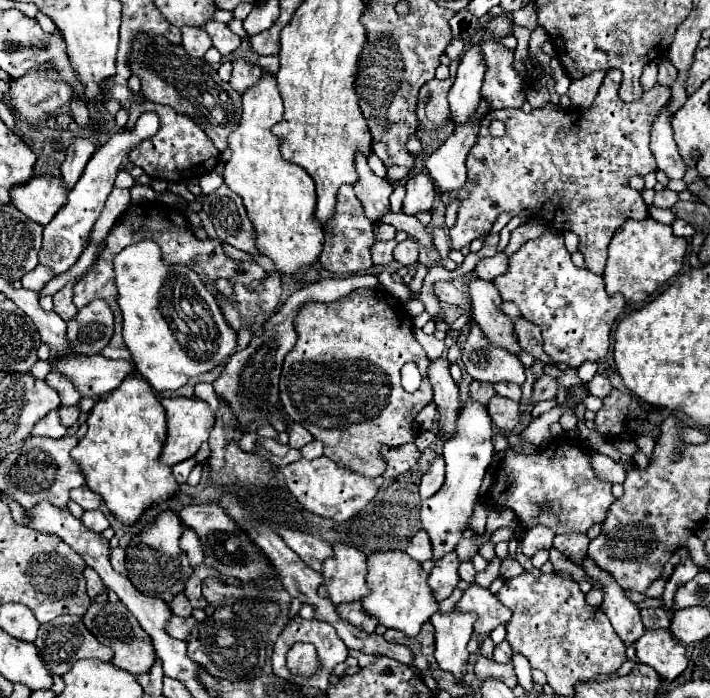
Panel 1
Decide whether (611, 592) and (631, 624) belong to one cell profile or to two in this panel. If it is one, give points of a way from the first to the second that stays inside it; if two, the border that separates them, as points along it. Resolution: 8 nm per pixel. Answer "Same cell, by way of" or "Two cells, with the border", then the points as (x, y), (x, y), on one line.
Same cell, by way of (624, 609)

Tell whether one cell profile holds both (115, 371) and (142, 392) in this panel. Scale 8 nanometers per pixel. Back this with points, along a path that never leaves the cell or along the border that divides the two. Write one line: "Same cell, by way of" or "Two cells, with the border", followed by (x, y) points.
Two cells, with the border (96, 399), (115, 391), (128, 375), (137, 373)

